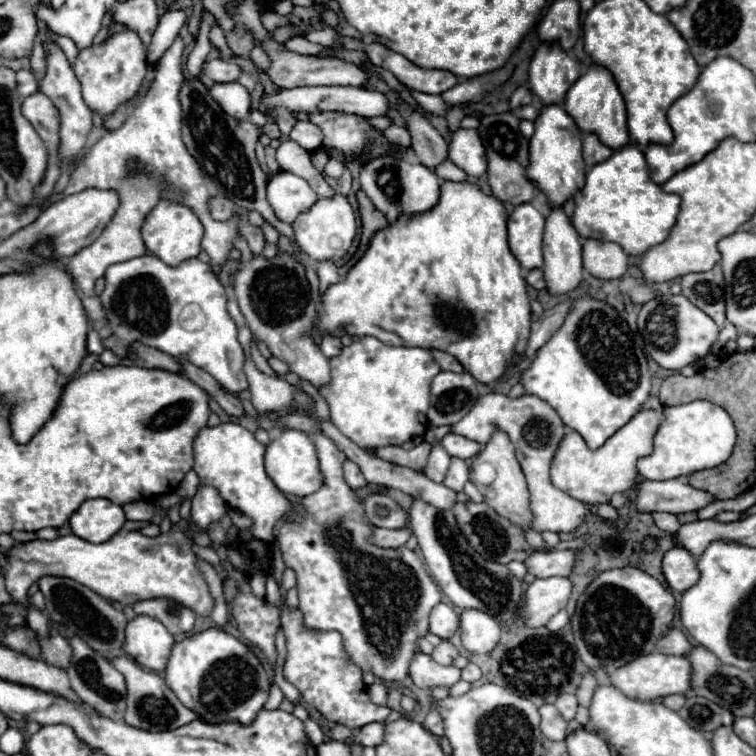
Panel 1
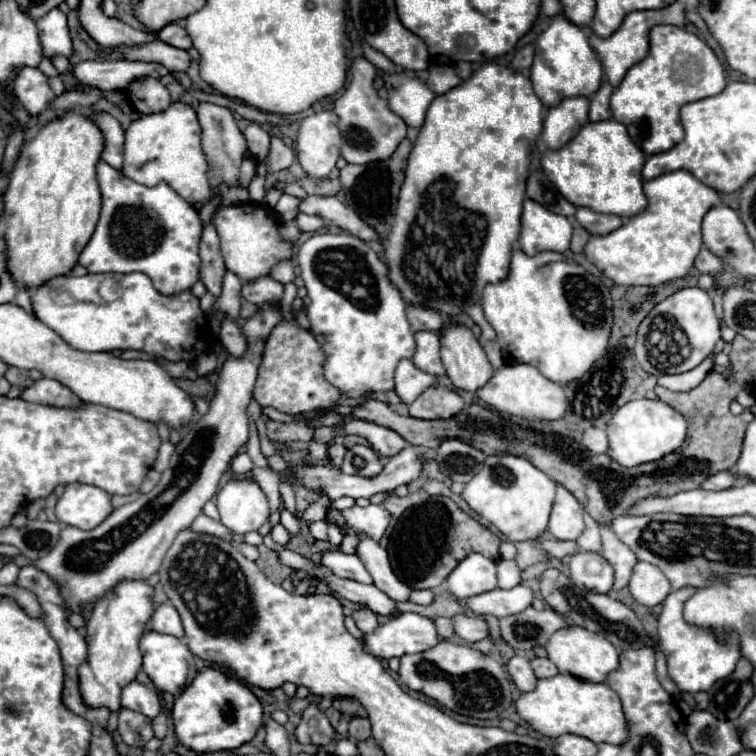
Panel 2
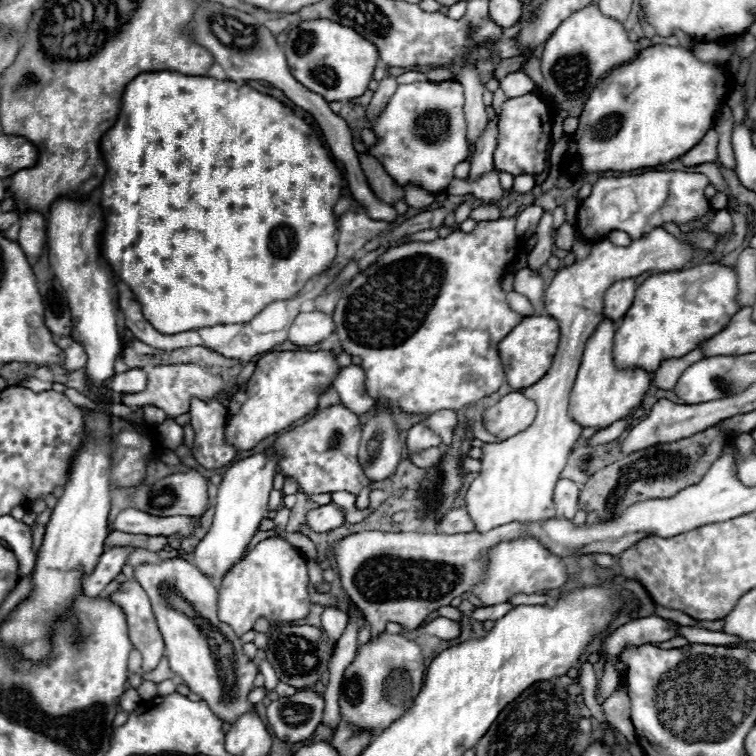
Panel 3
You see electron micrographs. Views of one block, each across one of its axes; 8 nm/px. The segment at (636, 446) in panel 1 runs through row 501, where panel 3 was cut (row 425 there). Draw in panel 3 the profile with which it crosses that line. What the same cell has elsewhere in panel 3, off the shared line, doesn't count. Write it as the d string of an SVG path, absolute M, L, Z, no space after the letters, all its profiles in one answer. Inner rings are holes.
M606 320L596 328L592 338L586 344L582 364L570 394L568 414L582 428L606 428L616 420L628 418L632 410L640 408L646 392L650 388L650 378L644 370L618 370L612 358L612 340L614 340L616 324Z

